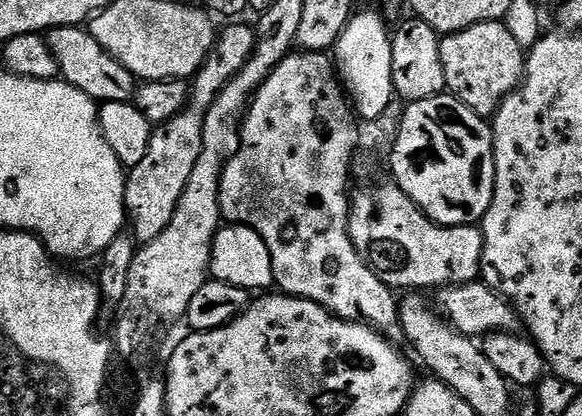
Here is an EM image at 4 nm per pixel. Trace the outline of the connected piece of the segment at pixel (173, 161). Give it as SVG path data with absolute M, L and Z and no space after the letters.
M230 23L226 30L217 34L214 46L210 48L210 53L206 57L206 62L192 78L192 88L188 93L188 100L181 113L176 114L171 121L166 121L163 125L155 128L148 143L148 155L136 163L134 169L129 170L126 178L126 219L135 242L145 243L156 239L164 227L172 221L172 215L176 211L176 203L180 203L180 195L184 195L184 187L188 187L188 179L192 175L192 167L196 167L196 159L200 159L202 150L202 124L206 121L206 113L210 110L210 105L214 102L220 90L232 80L248 63L248 59L254 53L255 30L242 23Z

